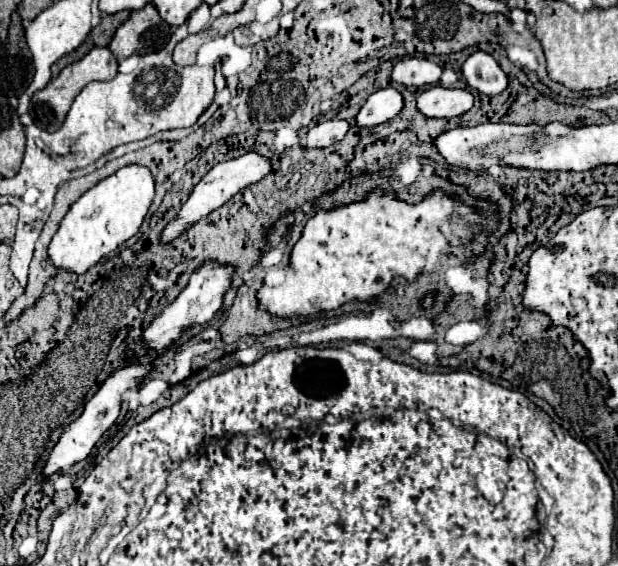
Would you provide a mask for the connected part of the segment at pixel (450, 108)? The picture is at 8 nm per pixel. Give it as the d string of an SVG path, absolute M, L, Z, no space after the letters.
M431 87L417 97L417 109L425 117L451 119L467 113L473 107L473 95L465 89Z

